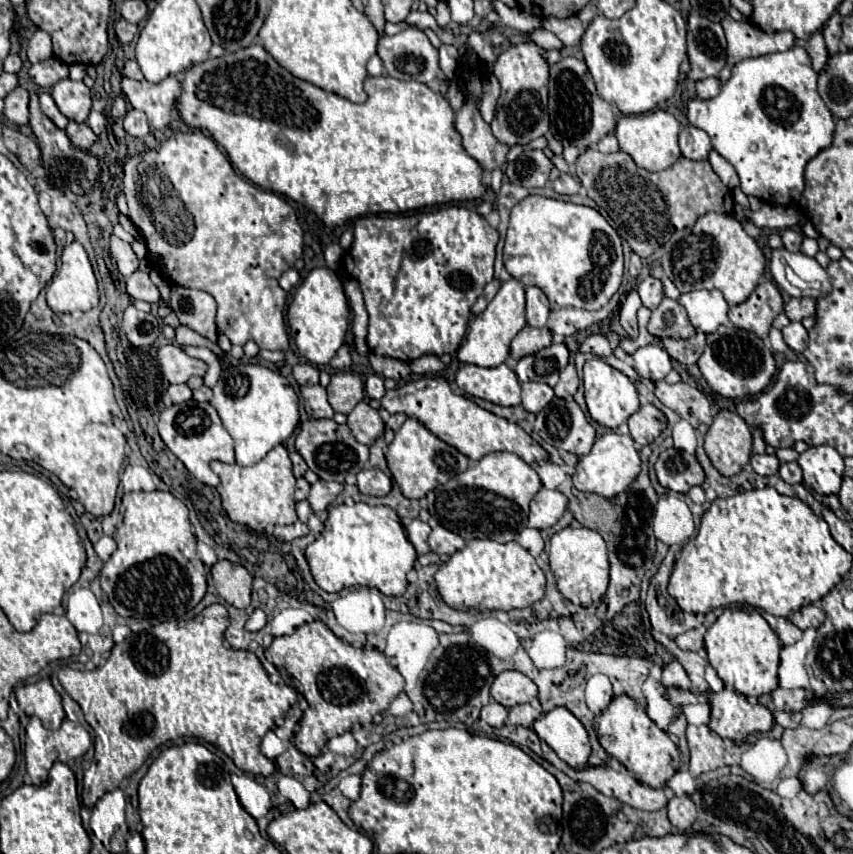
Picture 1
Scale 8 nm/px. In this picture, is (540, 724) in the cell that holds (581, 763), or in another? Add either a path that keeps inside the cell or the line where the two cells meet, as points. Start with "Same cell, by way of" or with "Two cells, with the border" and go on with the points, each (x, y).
Same cell, by way of (556, 738)

